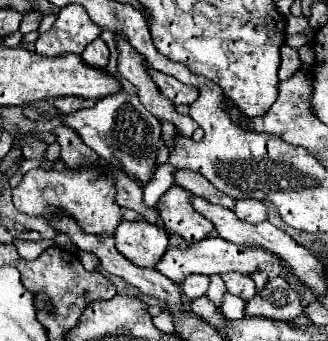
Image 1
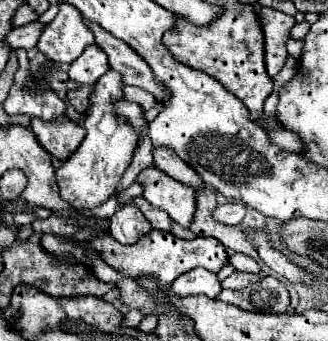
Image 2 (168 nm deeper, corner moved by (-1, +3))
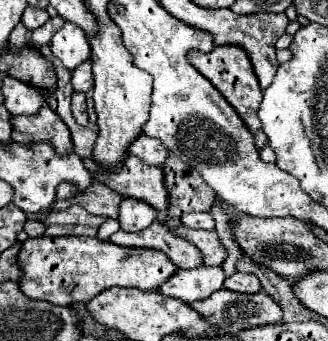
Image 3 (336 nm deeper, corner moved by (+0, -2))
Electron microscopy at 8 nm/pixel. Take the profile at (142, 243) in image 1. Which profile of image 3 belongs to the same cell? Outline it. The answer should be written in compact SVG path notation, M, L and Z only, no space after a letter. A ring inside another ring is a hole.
M124 198L120 204L120 228L124 232L138 232L140 226L148 226L152 220L158 218L158 212L154 208L148 208L148 204L136 204L136 200Z

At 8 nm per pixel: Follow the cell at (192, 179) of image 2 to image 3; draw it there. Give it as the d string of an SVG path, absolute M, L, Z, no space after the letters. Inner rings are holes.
M140 136L130 144L130 154L138 156L140 160L144 160L150 166L162 166L168 160L168 150L164 148L164 144L156 138L148 138L148 136Z

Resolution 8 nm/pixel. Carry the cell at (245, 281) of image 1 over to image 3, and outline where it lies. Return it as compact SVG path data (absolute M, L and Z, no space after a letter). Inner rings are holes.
M236 272L234 276L224 280L224 288L234 290L234 292L246 292L246 294L254 294L260 292L260 280L254 274L242 274Z

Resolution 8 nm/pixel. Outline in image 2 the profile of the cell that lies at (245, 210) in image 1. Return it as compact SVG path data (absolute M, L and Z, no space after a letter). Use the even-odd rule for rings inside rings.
M241 203L219 205L213 211L213 219L217 219L219 223L225 223L225 225L237 225L237 223L241 223L243 217L245 217L245 207Z

